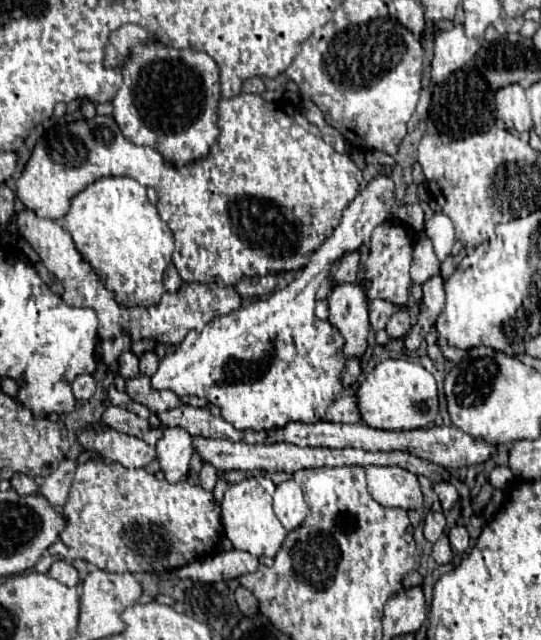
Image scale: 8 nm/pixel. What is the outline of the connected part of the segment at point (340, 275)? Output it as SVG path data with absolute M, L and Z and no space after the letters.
M360 251L344 253L338 261L334 283L354 283L358 277L358 265L360 265Z

